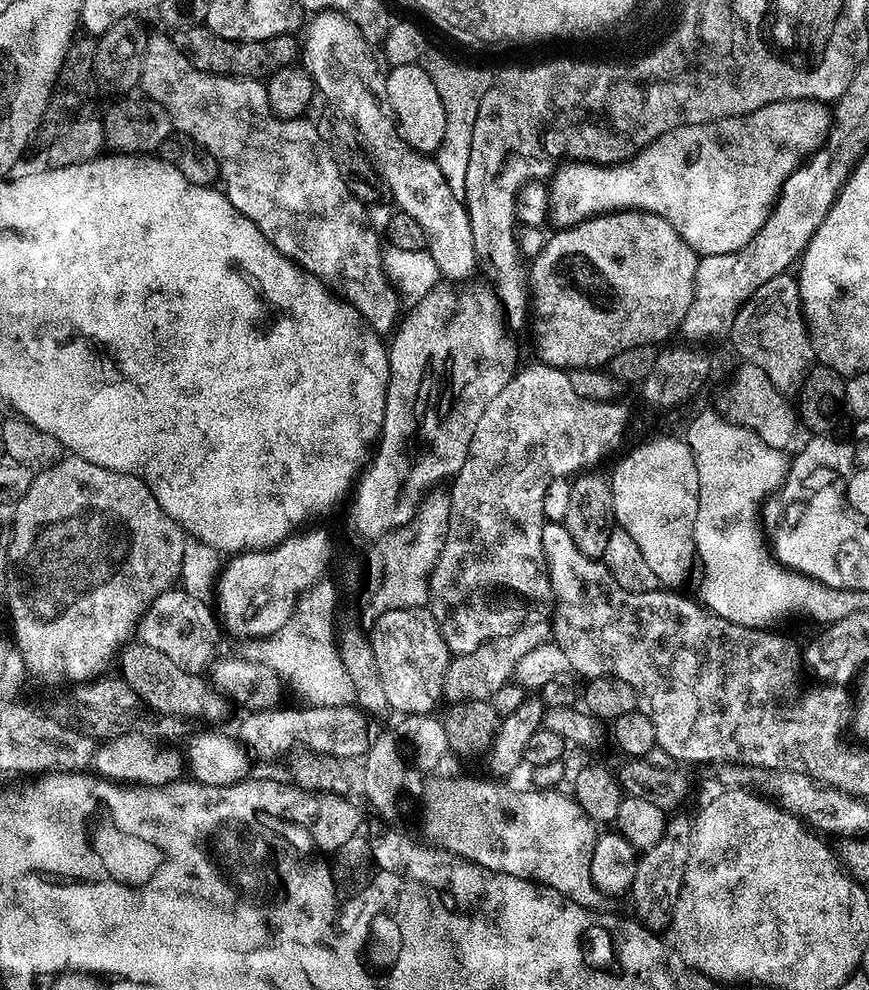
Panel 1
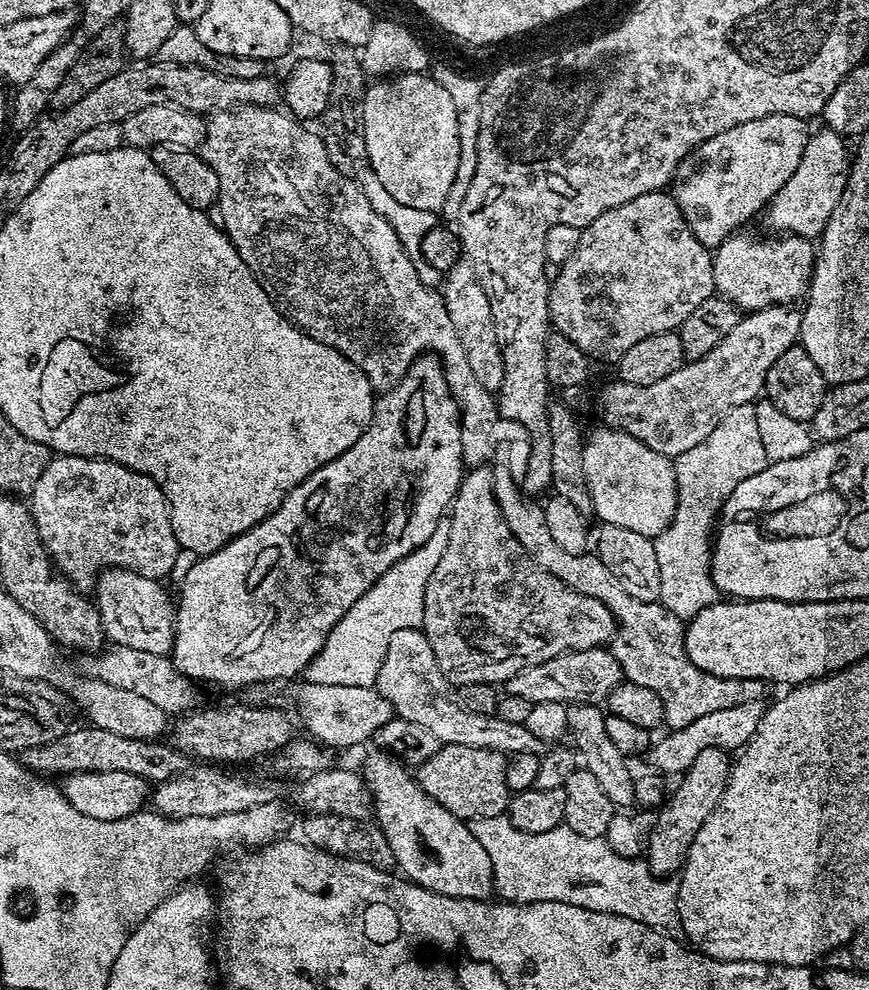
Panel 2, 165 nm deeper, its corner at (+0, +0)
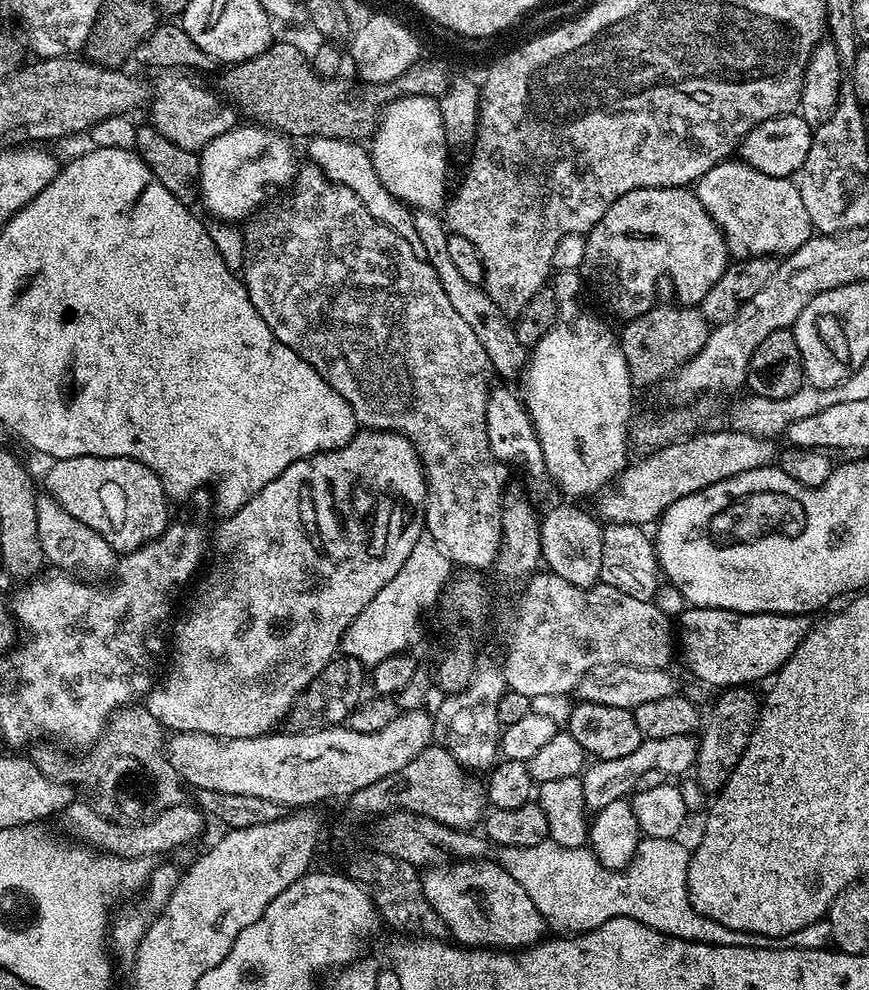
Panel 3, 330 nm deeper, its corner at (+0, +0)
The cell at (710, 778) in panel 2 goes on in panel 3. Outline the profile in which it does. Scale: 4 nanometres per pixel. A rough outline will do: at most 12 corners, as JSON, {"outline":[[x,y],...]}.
{"outline":[[726,688],[696,745],[696,776],[724,787],[756,729],[761,697]]}

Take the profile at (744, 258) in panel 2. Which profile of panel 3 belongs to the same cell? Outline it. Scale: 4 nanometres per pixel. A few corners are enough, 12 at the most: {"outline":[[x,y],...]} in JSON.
{"outline":[[739,158],[694,191],[732,258],[783,258],[814,234],[795,179]]}

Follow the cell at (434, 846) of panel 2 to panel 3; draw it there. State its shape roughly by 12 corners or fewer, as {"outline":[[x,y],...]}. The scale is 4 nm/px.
{"outline":[[499,863],[423,873],[451,939],[523,950],[546,921]]}

